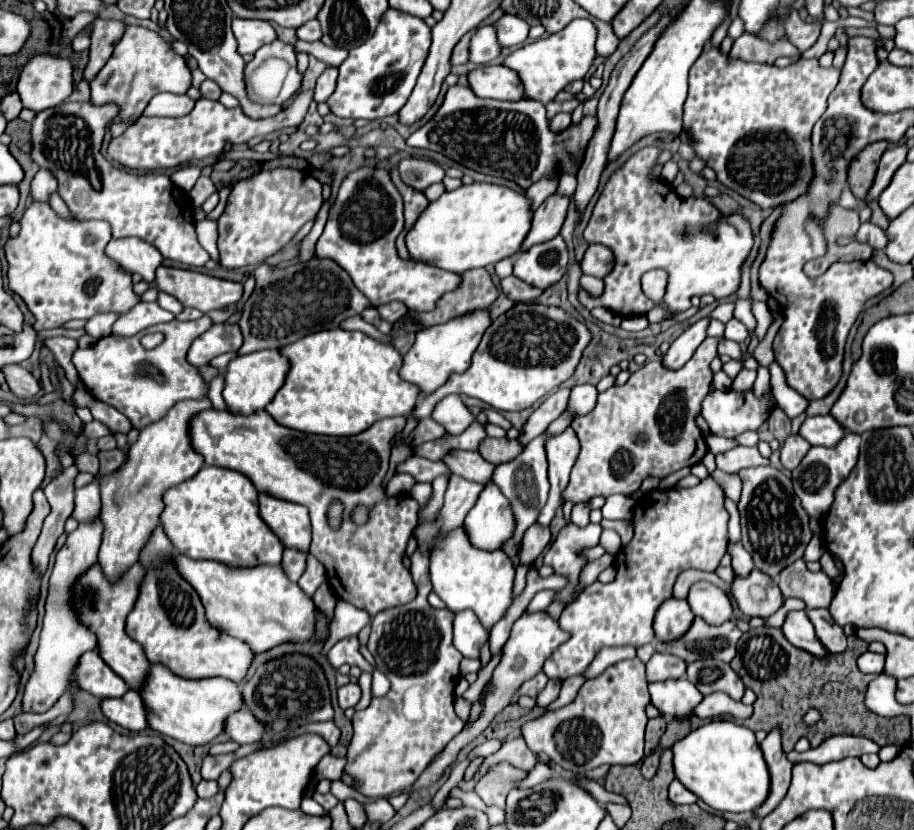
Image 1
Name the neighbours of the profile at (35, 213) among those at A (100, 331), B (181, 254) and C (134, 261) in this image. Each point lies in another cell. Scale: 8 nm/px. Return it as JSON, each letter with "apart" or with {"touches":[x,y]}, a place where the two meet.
{"A":{"touches":[105,312]},"B":{"touches":[96,219]},"C":{"touches":[115,260]}}

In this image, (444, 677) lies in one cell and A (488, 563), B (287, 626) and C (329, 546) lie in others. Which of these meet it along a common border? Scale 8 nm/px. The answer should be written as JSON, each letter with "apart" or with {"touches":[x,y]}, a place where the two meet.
{"A":{"touches":[428,567]},"B":"apart","C":{"touches":[405,603]}}

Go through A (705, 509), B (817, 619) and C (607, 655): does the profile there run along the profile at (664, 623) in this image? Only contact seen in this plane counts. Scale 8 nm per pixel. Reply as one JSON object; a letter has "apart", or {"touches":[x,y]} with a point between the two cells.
{"A":{"touches":[655,615]},"B":"apart","C":"apart"}

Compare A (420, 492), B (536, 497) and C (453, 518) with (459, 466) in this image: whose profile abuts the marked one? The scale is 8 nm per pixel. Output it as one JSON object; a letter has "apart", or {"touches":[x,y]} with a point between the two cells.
{"A":"apart","B":{"touches":[493,473]},"C":{"touches":[468,479]}}

